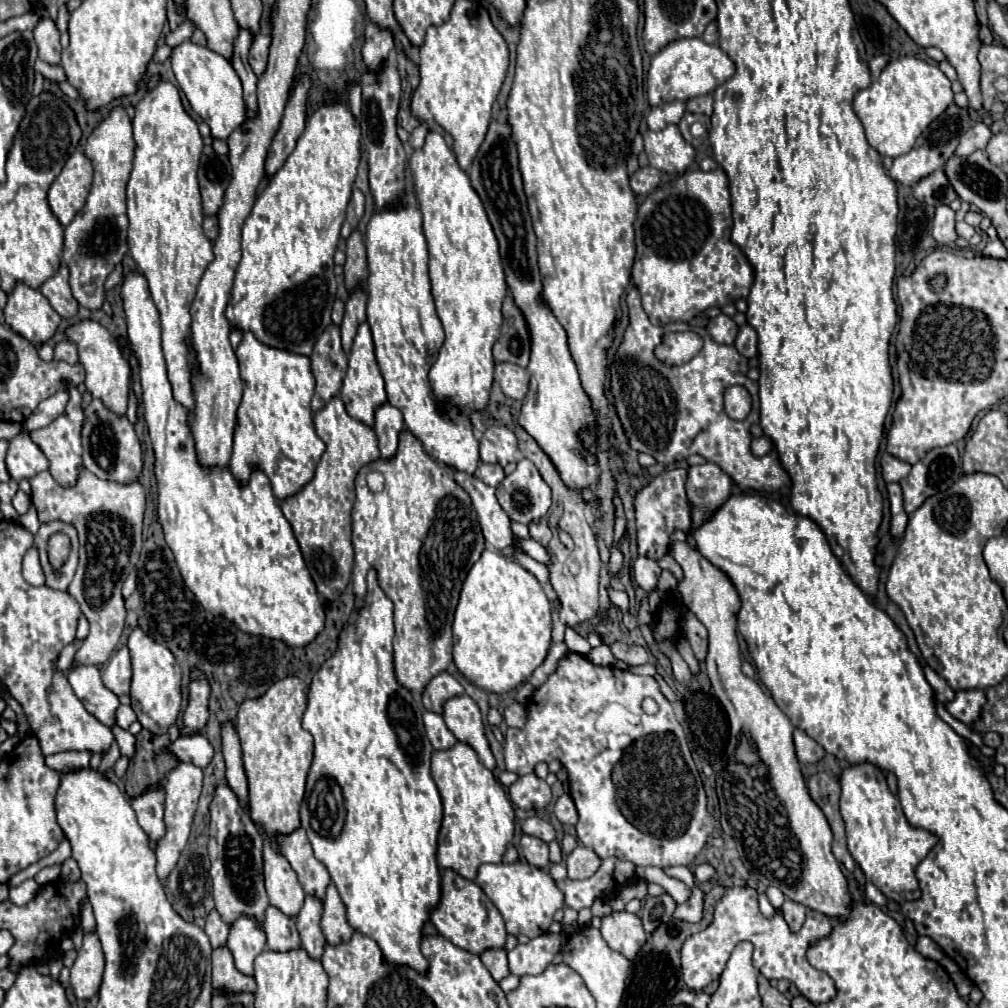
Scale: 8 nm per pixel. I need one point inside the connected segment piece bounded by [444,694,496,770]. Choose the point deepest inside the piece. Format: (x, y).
(462, 716)

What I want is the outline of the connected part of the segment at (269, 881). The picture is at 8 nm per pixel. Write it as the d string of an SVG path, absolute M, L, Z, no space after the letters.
M264 840L264 880L270 904L280 908L286 916L296 918L306 894L288 860L280 856L268 840Z

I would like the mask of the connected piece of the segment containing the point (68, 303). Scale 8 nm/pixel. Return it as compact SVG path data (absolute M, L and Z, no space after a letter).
M62 264L58 274L40 286L40 292L48 298L50 306L62 316L72 318L78 314L78 302L74 300L68 286L68 268Z

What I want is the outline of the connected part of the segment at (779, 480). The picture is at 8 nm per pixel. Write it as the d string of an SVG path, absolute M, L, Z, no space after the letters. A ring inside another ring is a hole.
M636 288L628 292L626 302L630 308L630 326L624 334L624 342L614 354L610 378L616 412L630 446L654 456L666 466L684 462L690 454L700 454L708 462L718 464L742 490L776 492L778 488L788 486L790 476L782 468L778 454L774 454L774 460L760 460L750 450L750 426L758 418L758 384L748 378L748 360L740 356L734 346L716 344L706 328L680 324L680 330L698 332L704 346L690 362L668 368L654 356L654 348L662 342L664 328L654 326L648 320ZM736 384L744 386L752 396L752 412L744 420L728 418L722 406L724 390Z

